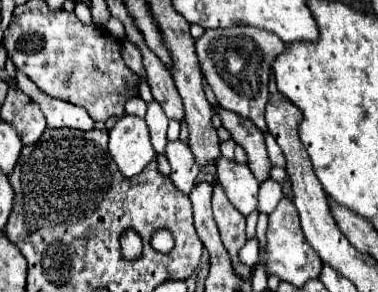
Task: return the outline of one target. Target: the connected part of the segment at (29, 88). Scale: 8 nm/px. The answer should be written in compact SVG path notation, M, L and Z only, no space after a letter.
M17 71L17 83L23 93L27 93L31 99L35 99L35 103L43 111L49 127L73 127L73 129L93 129L95 127L95 121L91 119L91 115L87 113L85 107L45 95L29 77L25 77L19 71Z

